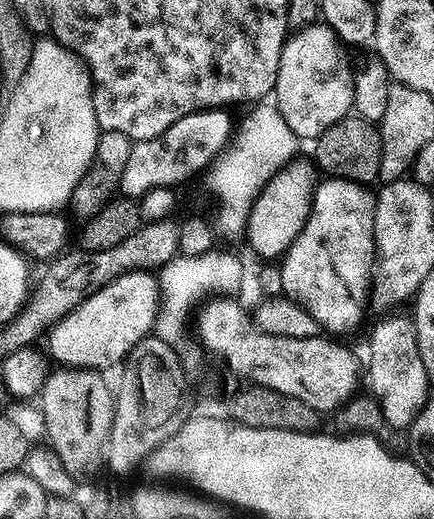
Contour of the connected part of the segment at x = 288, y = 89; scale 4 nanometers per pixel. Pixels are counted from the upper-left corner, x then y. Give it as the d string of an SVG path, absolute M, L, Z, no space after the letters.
M314 23L298 28L286 40L279 59L275 104L279 115L283 115L287 127L291 127L291 131L297 138L315 139L319 135L323 135L323 131L327 131L327 127L350 116L353 109L353 69L351 61L349 65L348 59L345 58L345 52L347 52L346 46L335 35L332 27L324 23Z

